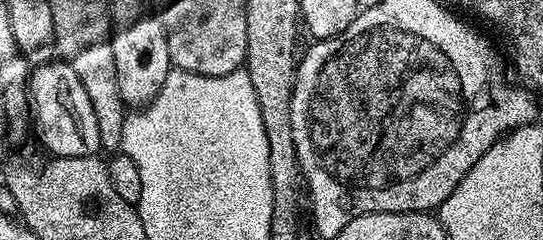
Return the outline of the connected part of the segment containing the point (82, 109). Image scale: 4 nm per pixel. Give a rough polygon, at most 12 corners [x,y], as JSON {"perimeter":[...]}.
{"perimeter":[[71,65],[32,68],[32,130],[58,159],[102,150]]}

